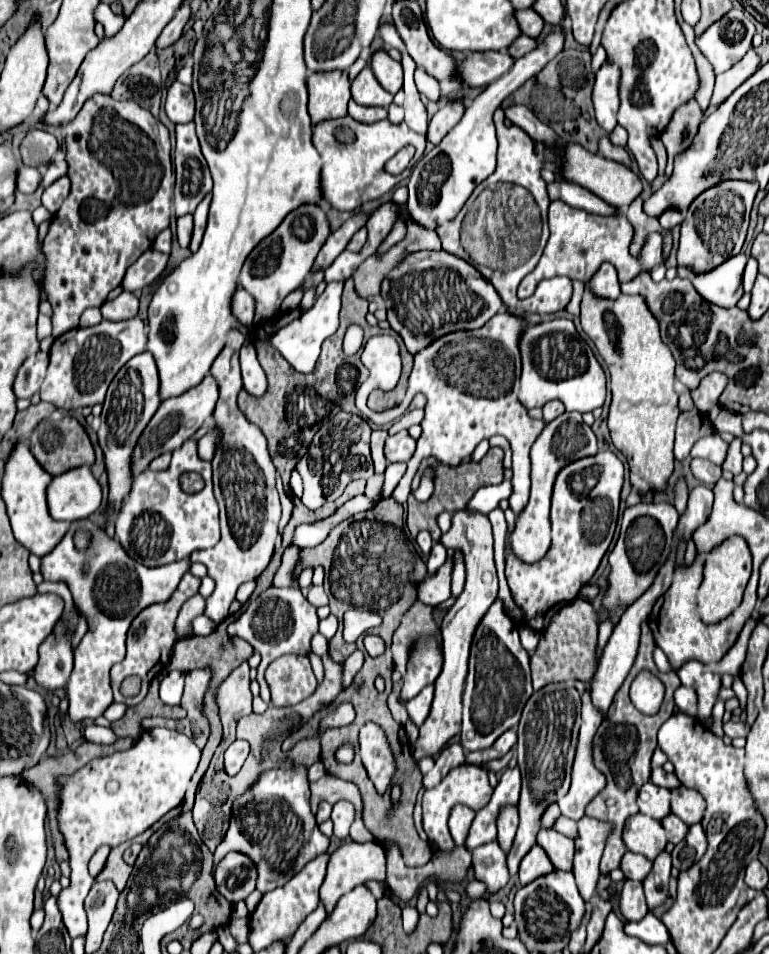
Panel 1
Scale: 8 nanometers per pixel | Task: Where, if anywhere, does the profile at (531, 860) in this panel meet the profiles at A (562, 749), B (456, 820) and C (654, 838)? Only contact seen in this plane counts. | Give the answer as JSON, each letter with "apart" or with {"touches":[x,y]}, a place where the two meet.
{"A":{"touches":[523,857]},"B":"apart","C":"apart"}

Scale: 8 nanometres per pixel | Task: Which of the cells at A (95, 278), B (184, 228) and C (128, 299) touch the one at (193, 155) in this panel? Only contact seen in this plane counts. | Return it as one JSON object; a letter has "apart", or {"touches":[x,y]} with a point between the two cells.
{"A":{"touches":[173,193]},"B":{"touches":[184,214]},"C":"apart"}

